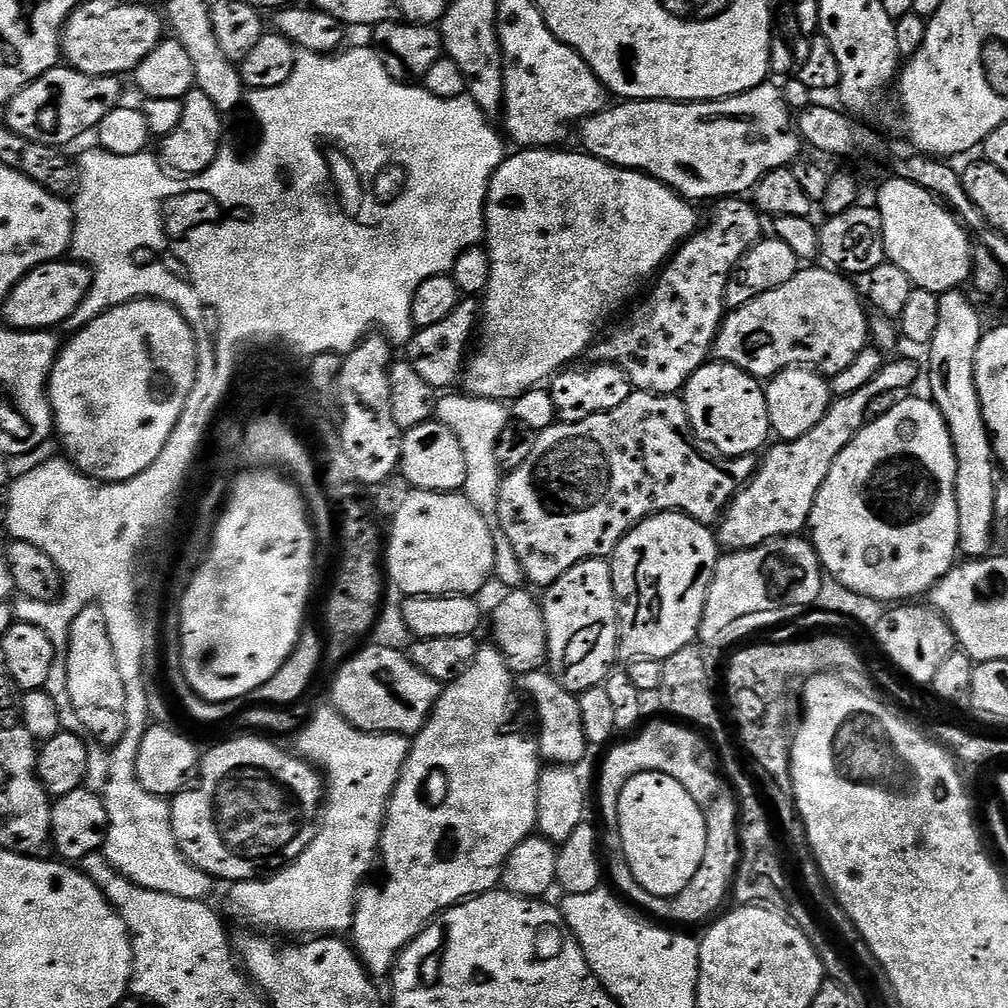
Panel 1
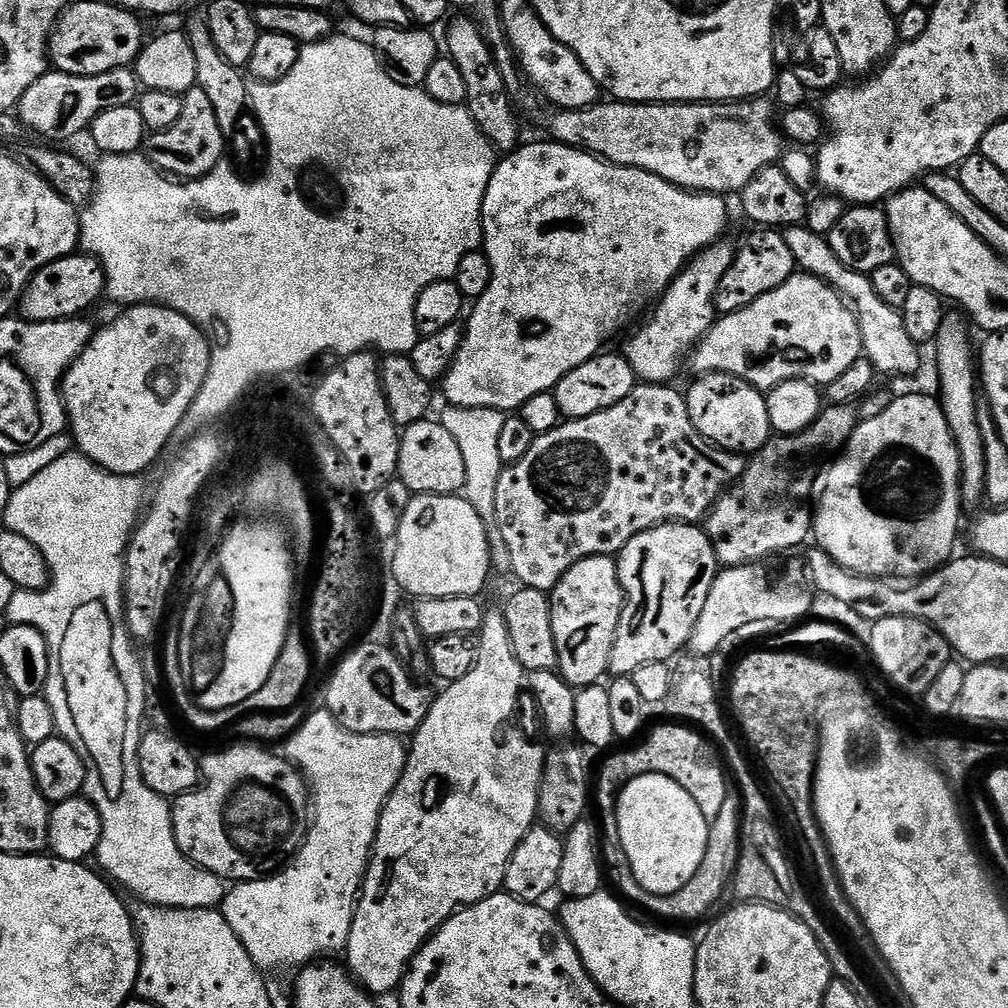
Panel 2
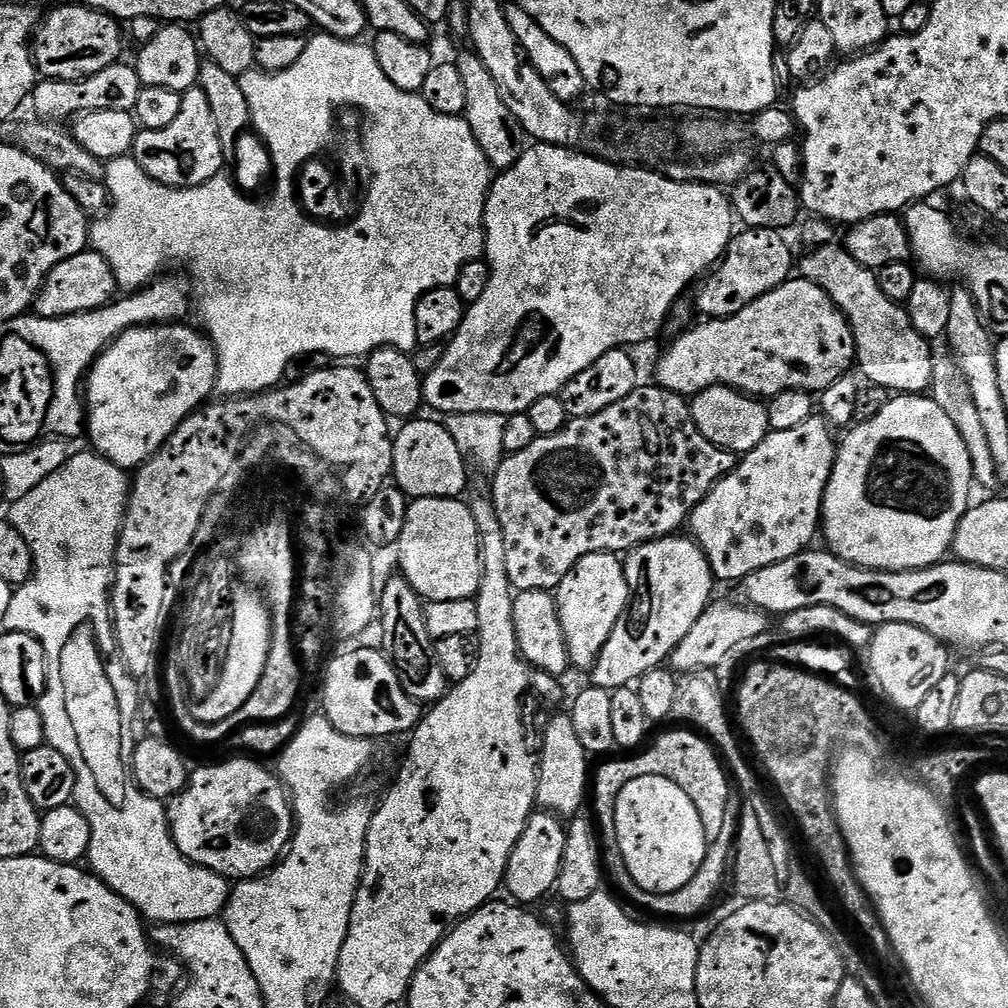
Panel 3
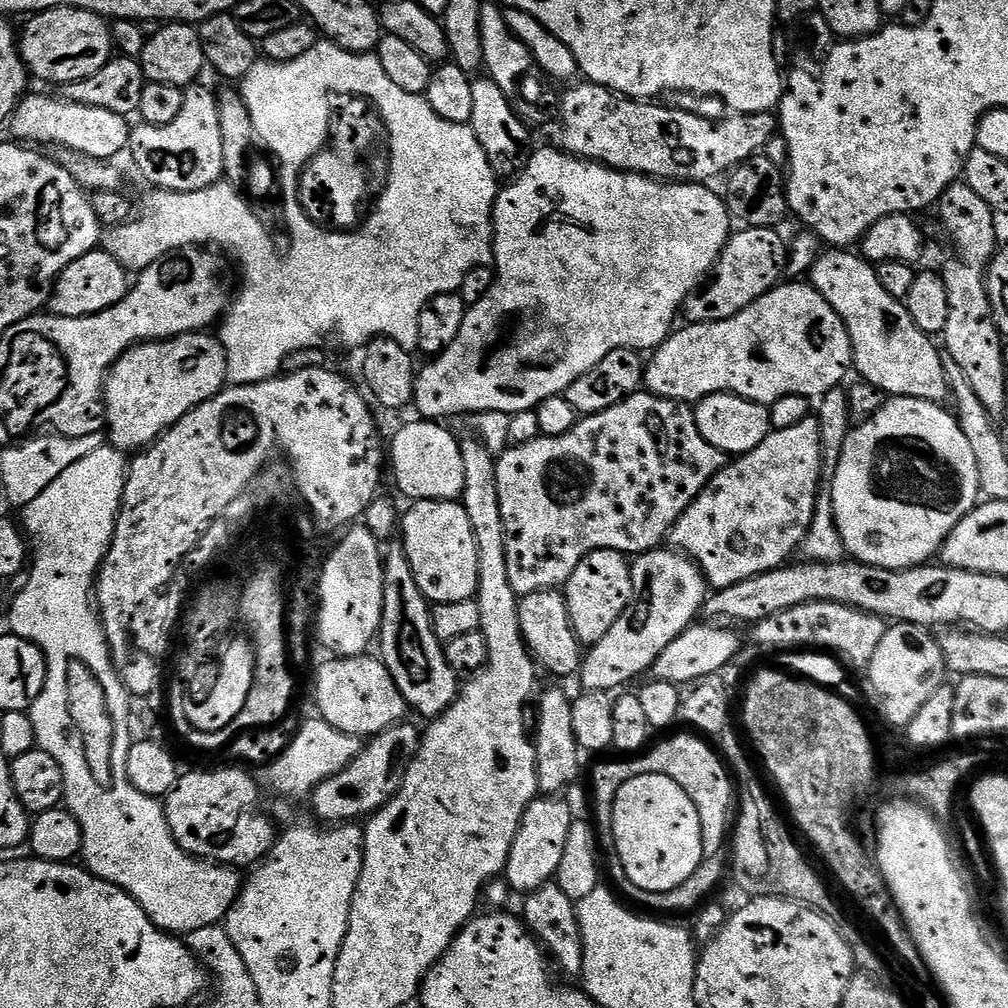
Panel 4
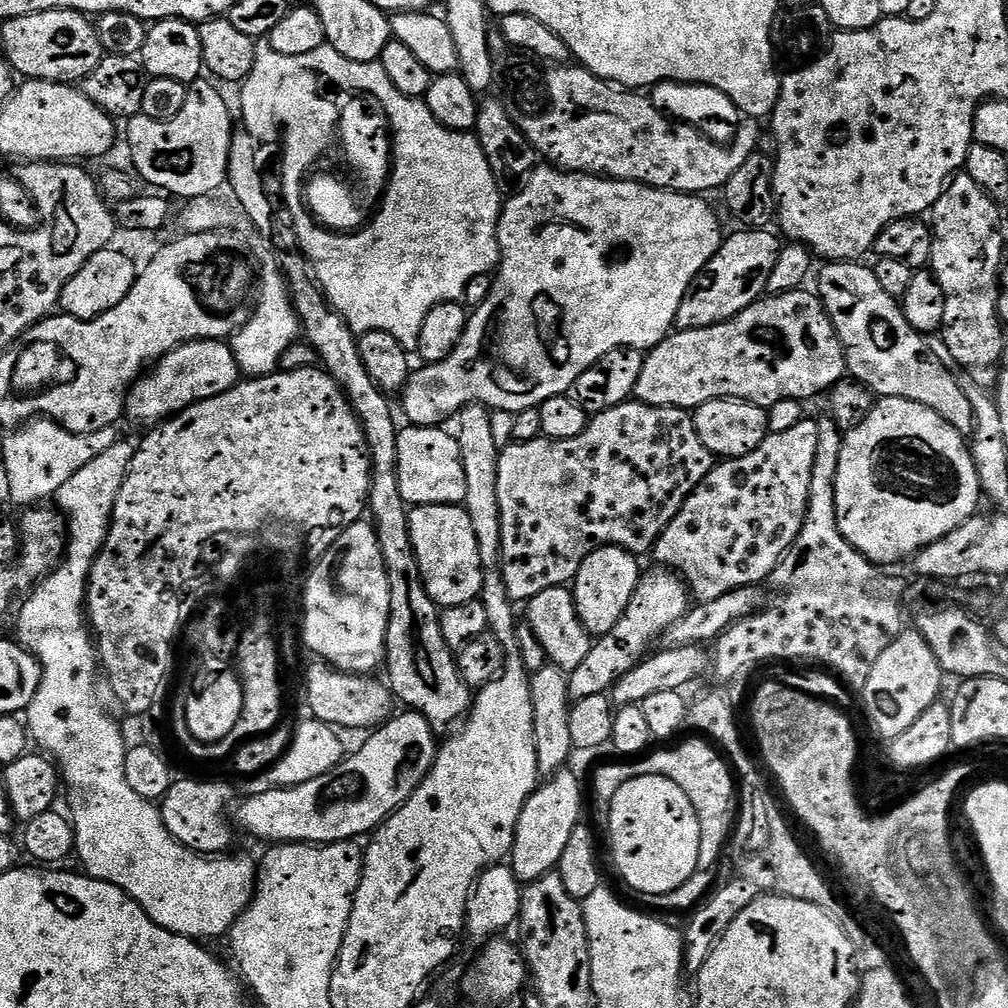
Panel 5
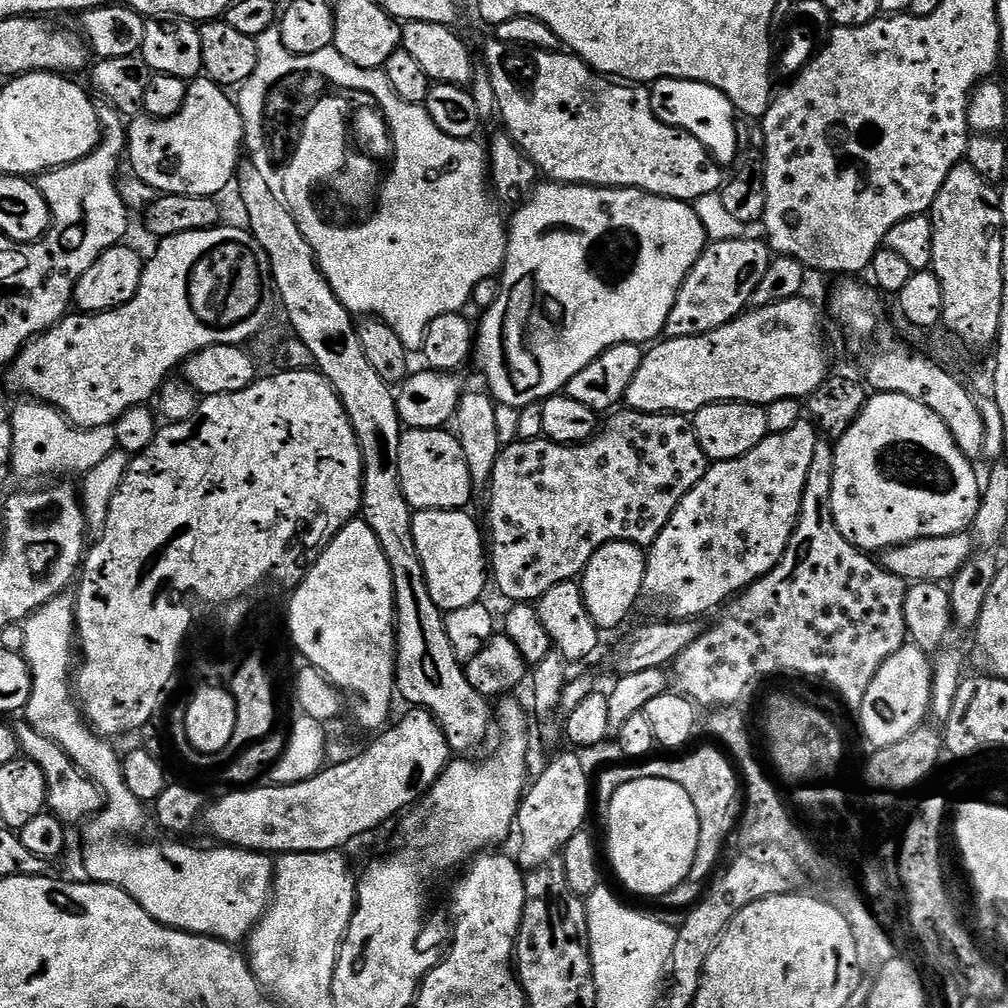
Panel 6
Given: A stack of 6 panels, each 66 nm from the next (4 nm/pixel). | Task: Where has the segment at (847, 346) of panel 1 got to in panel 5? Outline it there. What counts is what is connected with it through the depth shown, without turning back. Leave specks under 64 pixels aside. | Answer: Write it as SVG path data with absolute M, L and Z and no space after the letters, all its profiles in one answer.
M797 290L786 292L773 296L765 295L763 298L751 304L746 310L742 310L734 318L730 318L721 324L714 326L706 326L698 330L686 330L685 332L676 330L665 336L662 343L657 348L651 349L644 357L644 365L642 366L642 374L638 374L638 386L634 393L635 399L641 404L649 404L650 406L666 406L667 408L686 408L695 410L701 408L706 402L711 400L745 400L747 404L756 404L762 409L769 409L775 406L779 400L799 400L808 402L811 396L827 393L829 388L845 379L846 365L844 363L844 347L840 344L838 334L834 330L832 320L828 316L828 311L824 309L824 304L820 300L819 295L815 291L804 292L805 290Z

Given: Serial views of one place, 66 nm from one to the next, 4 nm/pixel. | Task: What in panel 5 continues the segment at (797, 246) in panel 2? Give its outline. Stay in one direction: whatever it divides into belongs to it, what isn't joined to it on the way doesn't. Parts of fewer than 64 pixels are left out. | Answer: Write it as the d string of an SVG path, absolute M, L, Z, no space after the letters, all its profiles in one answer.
M838 260L823 267L818 295L844 347L844 363L851 379L861 380L877 397L918 402L950 422L965 438L971 437L976 430L976 418L969 399L957 377L924 341L925 333L906 322L901 301L882 290L867 263Z

